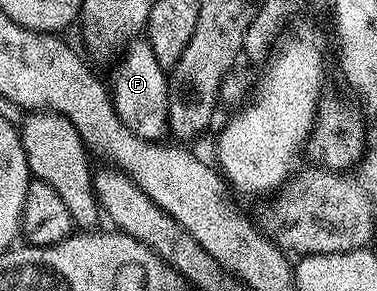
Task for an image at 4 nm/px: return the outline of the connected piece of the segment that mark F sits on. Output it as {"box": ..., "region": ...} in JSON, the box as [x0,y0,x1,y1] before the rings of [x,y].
{"box":[111,38,169,141],"region":[[[145,38],[134,39],[120,56],[121,61],[113,68],[113,84],[111,80],[111,95],[115,110],[127,126],[127,130],[139,134],[139,138],[144,140],[160,141],[166,135],[169,126],[167,114],[169,81],[166,69],[161,68],[159,62],[155,62],[153,48]]]}

